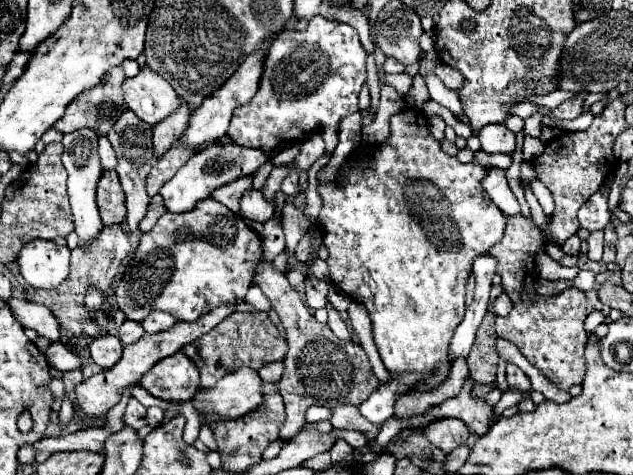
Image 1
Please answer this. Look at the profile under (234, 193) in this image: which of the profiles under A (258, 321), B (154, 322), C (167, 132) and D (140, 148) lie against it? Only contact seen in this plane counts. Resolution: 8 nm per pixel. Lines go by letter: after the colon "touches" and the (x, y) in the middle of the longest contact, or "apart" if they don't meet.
A: apart
B: apart
C: apart
D: apart

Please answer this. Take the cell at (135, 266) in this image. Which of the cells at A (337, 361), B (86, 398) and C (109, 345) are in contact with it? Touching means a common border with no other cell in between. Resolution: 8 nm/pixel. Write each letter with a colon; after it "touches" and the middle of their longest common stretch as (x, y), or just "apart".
A: touches (256, 267)
B: touches (206, 312)
C: apart

